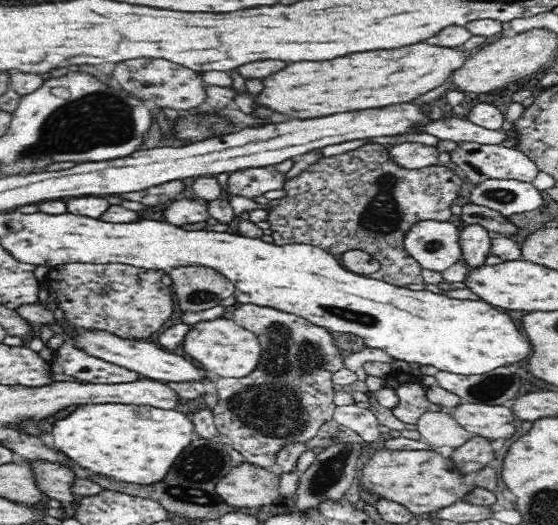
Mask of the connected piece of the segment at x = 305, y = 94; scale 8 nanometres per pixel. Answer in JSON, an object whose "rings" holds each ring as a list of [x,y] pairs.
{"rings":[[[416,43],[410,47],[390,49],[390,51],[366,51],[356,55],[346,55],[332,61],[302,61],[292,63],[286,69],[264,79],[264,91],[256,97],[258,105],[274,109],[284,115],[292,115],[296,119],[312,119],[320,115],[334,115],[336,111],[358,111],[360,107],[388,107],[388,103],[408,103],[408,99],[416,99],[444,85],[451,73],[464,65],[469,54],[450,47],[434,47],[428,43]]]}

